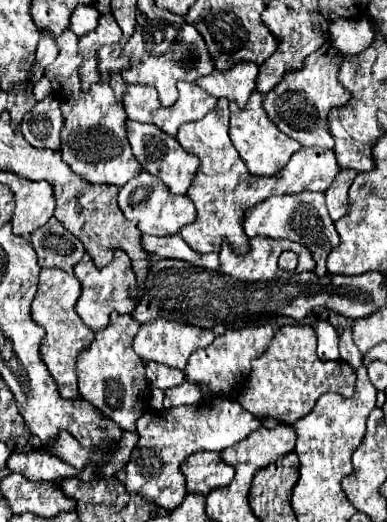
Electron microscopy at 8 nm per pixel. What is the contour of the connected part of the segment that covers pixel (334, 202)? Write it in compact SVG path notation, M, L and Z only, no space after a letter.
M342 170L338 174L336 182L326 190L326 204L328 204L330 218L334 222L340 220L348 212L348 188L352 186L352 182L354 182L356 176L358 176L358 172Z

